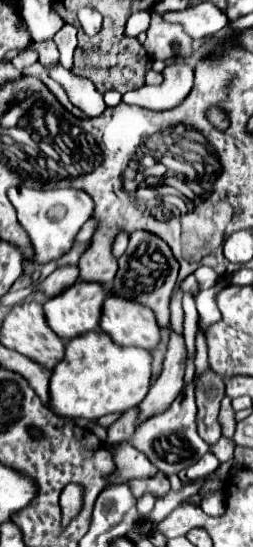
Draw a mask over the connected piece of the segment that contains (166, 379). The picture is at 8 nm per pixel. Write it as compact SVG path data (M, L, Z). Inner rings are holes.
M171 330L167 354L163 362L163 372L155 380L155 384L149 388L147 396L139 404L141 408L141 420L155 416L157 412L163 412L181 392L183 386L183 372L185 372L185 360L187 360L187 348L183 334Z

